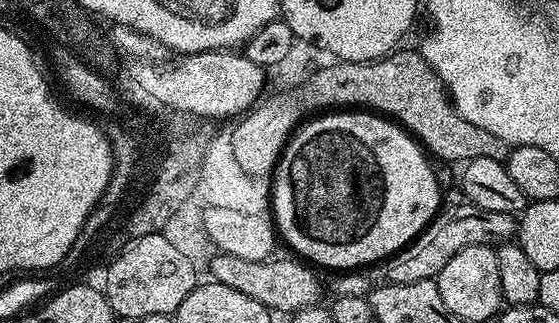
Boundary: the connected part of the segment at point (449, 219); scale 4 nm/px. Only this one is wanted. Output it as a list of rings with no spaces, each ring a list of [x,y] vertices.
[[[469,203],[450,205],[441,210],[434,220],[404,248],[398,250],[393,257],[385,262],[385,280],[391,285],[416,283],[437,278],[438,273],[464,247],[477,245],[494,245],[506,243],[515,236],[516,217],[512,213],[500,211],[484,211],[484,207],[476,207]]]

